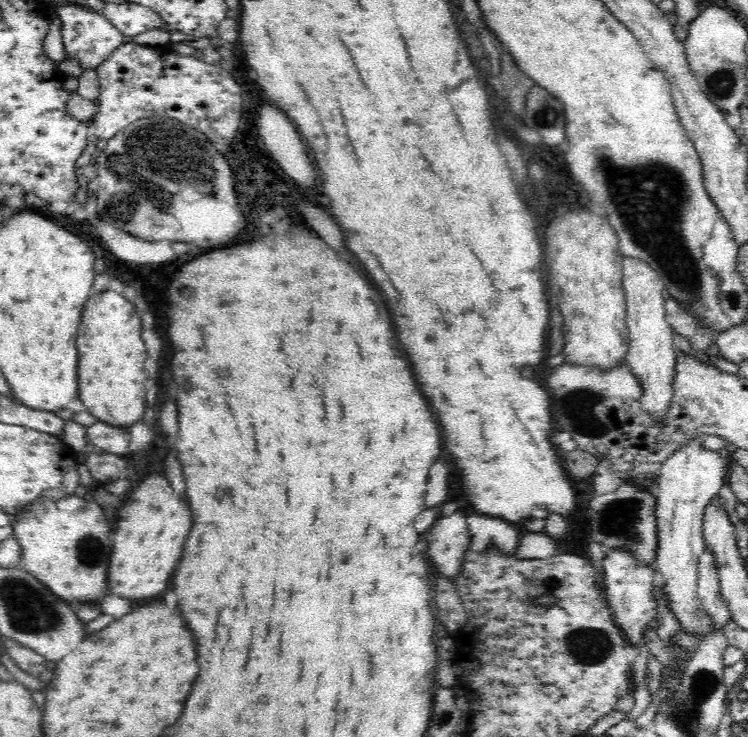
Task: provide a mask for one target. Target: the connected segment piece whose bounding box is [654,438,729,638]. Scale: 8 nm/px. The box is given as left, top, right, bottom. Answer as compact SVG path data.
M702 438L692 439L680 445L670 457L662 462L660 476L656 478L657 502L655 508L656 531L658 531L658 549L654 566L664 577L664 597L668 599L670 609L678 617L682 632L696 632L702 638L711 628L711 618L704 612L697 593L697 580L699 577L699 560L705 552L706 546L703 537L703 520L706 505L718 495L720 488L727 484L729 472L729 458L720 455L718 450L712 450L702 445Z

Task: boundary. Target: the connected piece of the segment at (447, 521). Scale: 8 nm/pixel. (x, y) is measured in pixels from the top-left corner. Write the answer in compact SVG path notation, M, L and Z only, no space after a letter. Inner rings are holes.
M456 510L452 516L440 516L428 530L426 540L428 556L436 570L450 581L454 580L458 571L463 569L464 556L472 542L466 514Z

